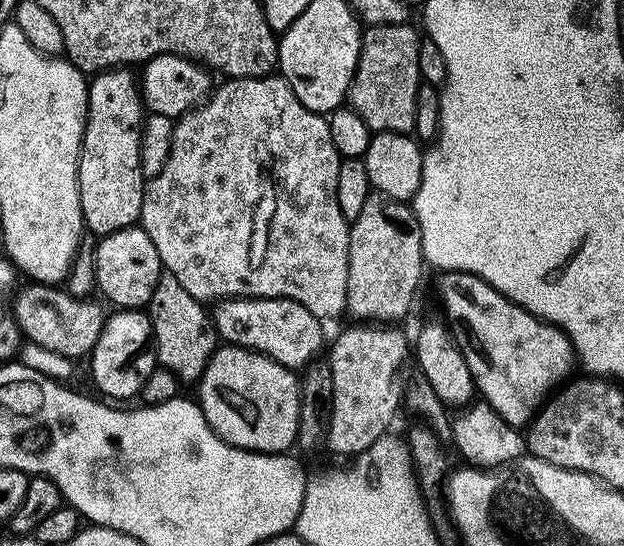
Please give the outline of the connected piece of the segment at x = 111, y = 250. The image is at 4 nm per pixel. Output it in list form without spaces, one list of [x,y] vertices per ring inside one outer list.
[[[138,224],[128,229],[113,231],[107,237],[98,238],[97,255],[98,292],[104,293],[119,309],[138,309],[150,306],[151,296],[159,282],[159,274],[164,272],[163,261],[153,247],[153,239]]]

